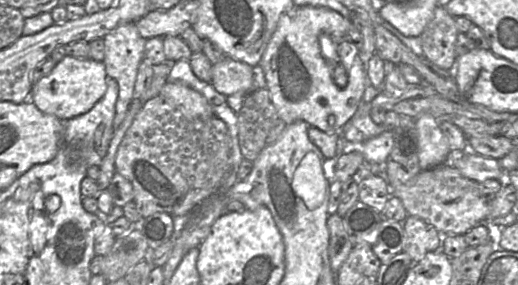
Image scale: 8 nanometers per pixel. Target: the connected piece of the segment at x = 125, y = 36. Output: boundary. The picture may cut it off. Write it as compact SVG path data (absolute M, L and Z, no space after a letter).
M127 23L107 34L103 38L105 46L104 65L106 74L118 83L119 94L115 104L113 127L116 130L122 123L132 101L138 67L144 59L146 39L142 38L135 23Z

